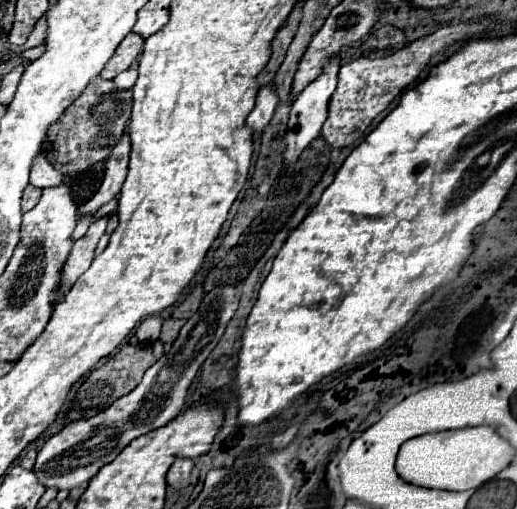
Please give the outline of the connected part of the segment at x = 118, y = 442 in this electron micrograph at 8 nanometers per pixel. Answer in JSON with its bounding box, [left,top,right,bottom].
[33,286,239,490]

